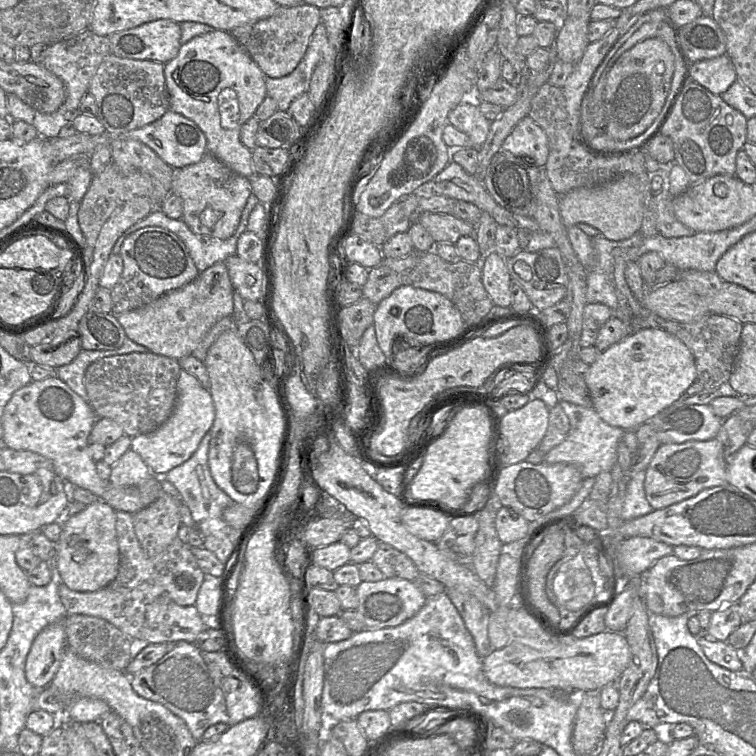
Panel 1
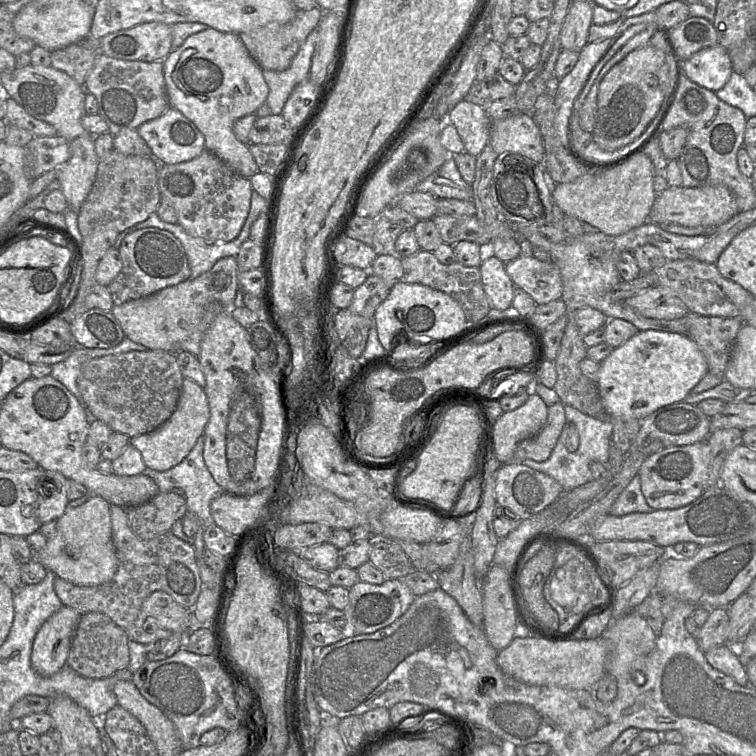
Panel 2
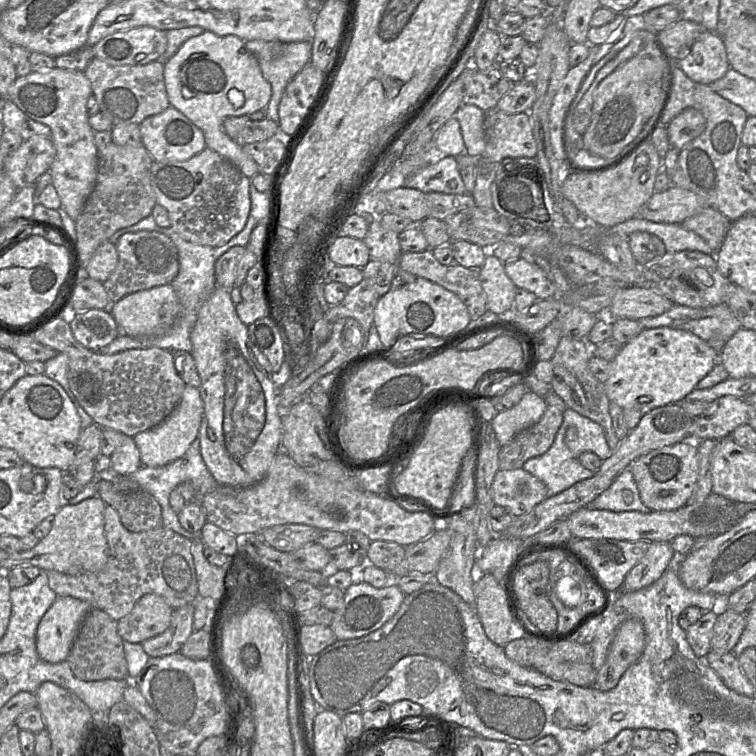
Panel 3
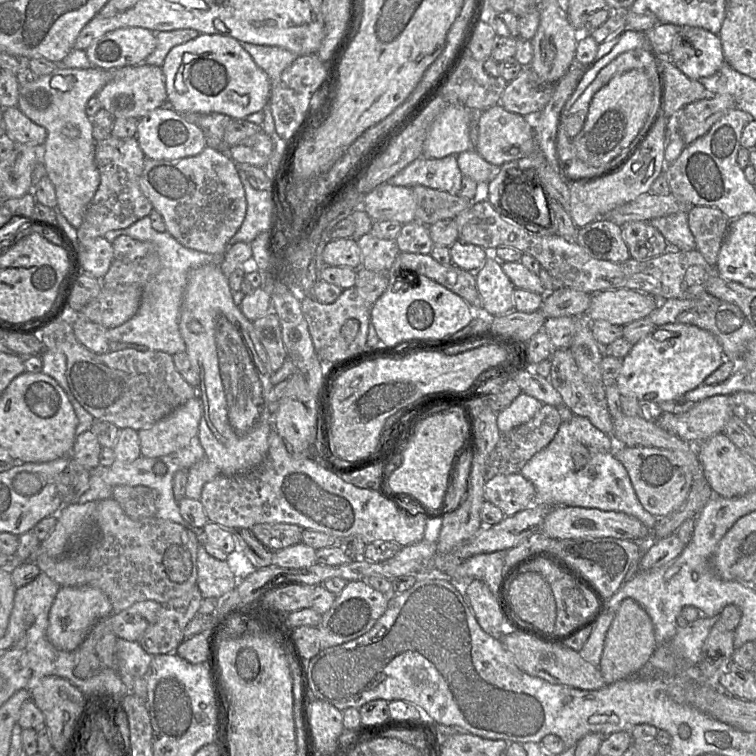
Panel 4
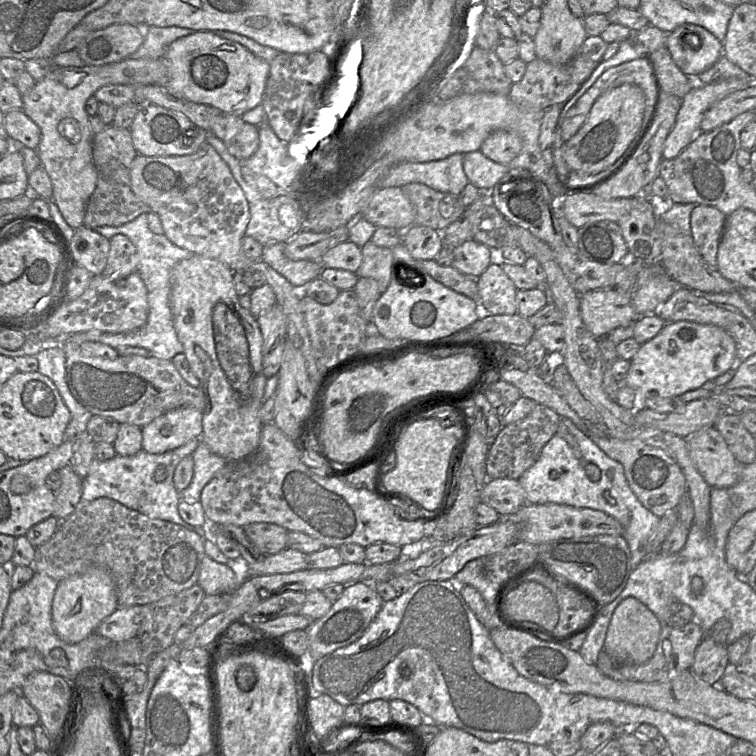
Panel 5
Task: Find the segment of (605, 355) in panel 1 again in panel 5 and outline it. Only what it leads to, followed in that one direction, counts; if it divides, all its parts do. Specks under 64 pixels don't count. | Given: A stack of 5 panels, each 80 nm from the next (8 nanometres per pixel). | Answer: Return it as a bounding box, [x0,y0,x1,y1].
[624,320,737,409]

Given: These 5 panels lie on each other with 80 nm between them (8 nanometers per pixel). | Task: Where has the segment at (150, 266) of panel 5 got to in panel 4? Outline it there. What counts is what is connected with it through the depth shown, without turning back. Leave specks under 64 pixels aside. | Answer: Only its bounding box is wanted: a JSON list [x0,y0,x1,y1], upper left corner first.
[104,216,224,354]

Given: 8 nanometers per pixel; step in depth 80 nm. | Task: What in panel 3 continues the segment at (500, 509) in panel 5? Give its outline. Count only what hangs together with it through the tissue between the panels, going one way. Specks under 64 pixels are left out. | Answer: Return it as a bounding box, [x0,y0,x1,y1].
[492,468,548,516]

